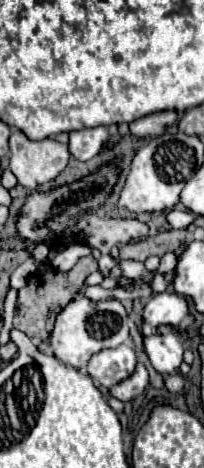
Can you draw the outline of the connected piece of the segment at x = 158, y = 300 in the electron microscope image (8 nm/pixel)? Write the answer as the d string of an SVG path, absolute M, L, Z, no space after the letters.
M160 292L154 294L142 310L144 322L148 322L152 328L158 326L176 326L186 318L188 304L182 296L176 292Z

